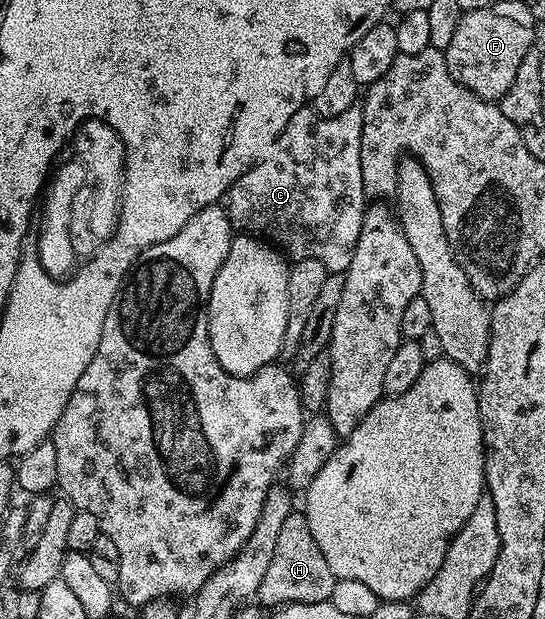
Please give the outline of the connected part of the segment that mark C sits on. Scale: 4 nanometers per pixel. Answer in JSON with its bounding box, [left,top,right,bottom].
[227,105,367,274]

